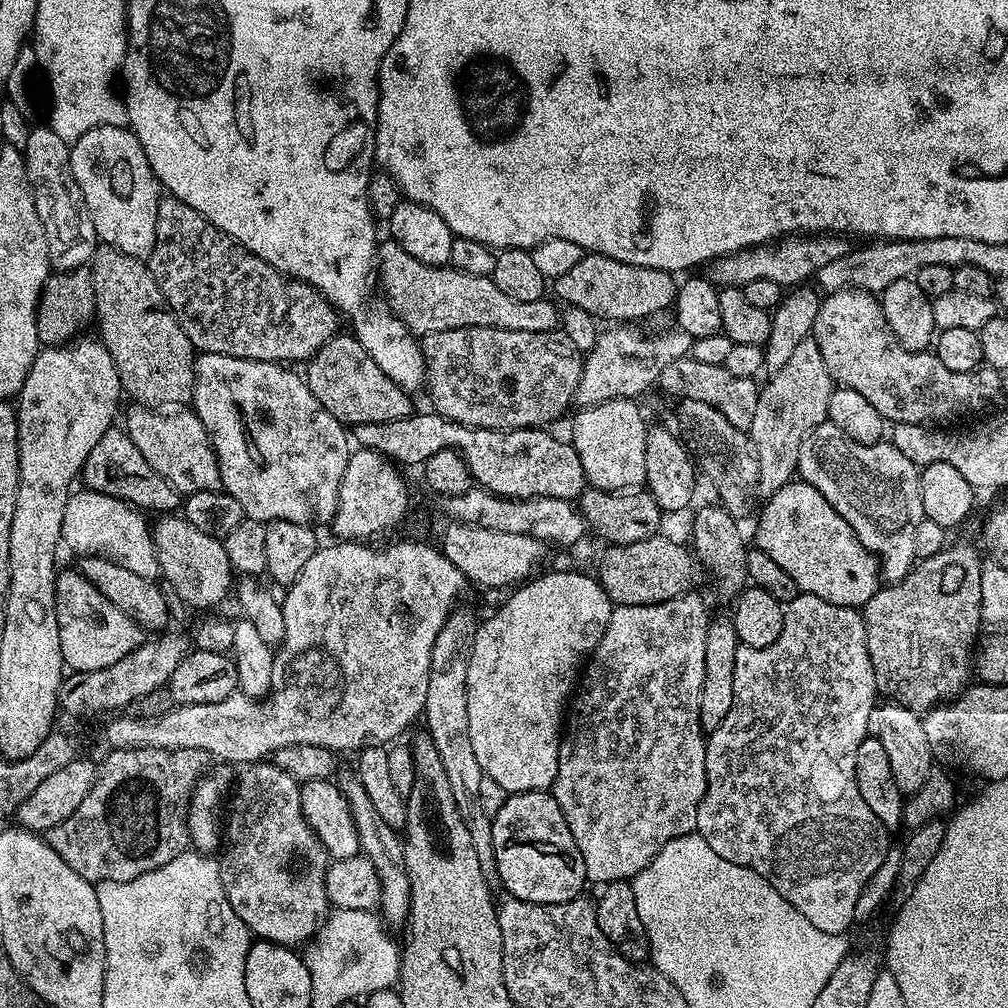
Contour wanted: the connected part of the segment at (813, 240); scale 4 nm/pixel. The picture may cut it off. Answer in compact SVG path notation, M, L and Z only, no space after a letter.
M793 234L773 244L761 244L758 248L749 248L747 252L735 252L729 256L720 256L707 265L706 276L720 288L743 288L750 282L758 282L758 278L766 278L769 282L778 282L781 286L800 286L803 280L811 281L822 266L834 262L834 258L842 258L850 251L850 244L840 234Z

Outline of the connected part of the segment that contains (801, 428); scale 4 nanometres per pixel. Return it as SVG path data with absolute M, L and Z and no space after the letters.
M811 338L803 340L782 370L771 373L768 385L760 388L758 407L754 410L754 422L746 431L756 451L758 462L758 492L761 497L774 495L782 486L793 483L797 475L798 454L802 442L819 424L828 420L828 407L834 381L822 362L822 350Z

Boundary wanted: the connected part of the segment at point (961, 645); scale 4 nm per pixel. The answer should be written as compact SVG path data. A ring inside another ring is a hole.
M949 543L938 554L923 557L906 578L881 586L874 598L863 606L866 646L870 650L877 689L888 695L885 697L915 712L923 714L929 708L959 696L969 683L968 672L970 676L974 668L974 649L982 629L982 570L985 561L981 549L977 545L976 548L972 544Z

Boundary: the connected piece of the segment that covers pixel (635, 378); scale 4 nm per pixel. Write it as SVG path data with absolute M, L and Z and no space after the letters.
M608 326L601 331L595 347L583 357L584 370L575 396L577 405L593 408L611 400L640 398L651 384L653 387L659 381L670 362L683 360L691 353L693 339L682 331L664 332L651 340L636 328L639 327Z

